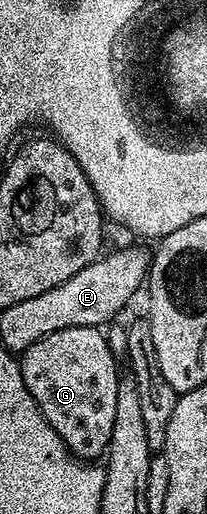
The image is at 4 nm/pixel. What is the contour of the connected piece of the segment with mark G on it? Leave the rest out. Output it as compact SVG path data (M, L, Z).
M99 326L67 327L42 336L34 345L30 345L19 356L21 377L34 397L38 406L53 429L62 437L62 441L73 456L86 461L96 461L105 454L108 442L112 440L114 429L114 409L118 409L118 385L121 372L116 372L116 359L112 356L112 347Z

